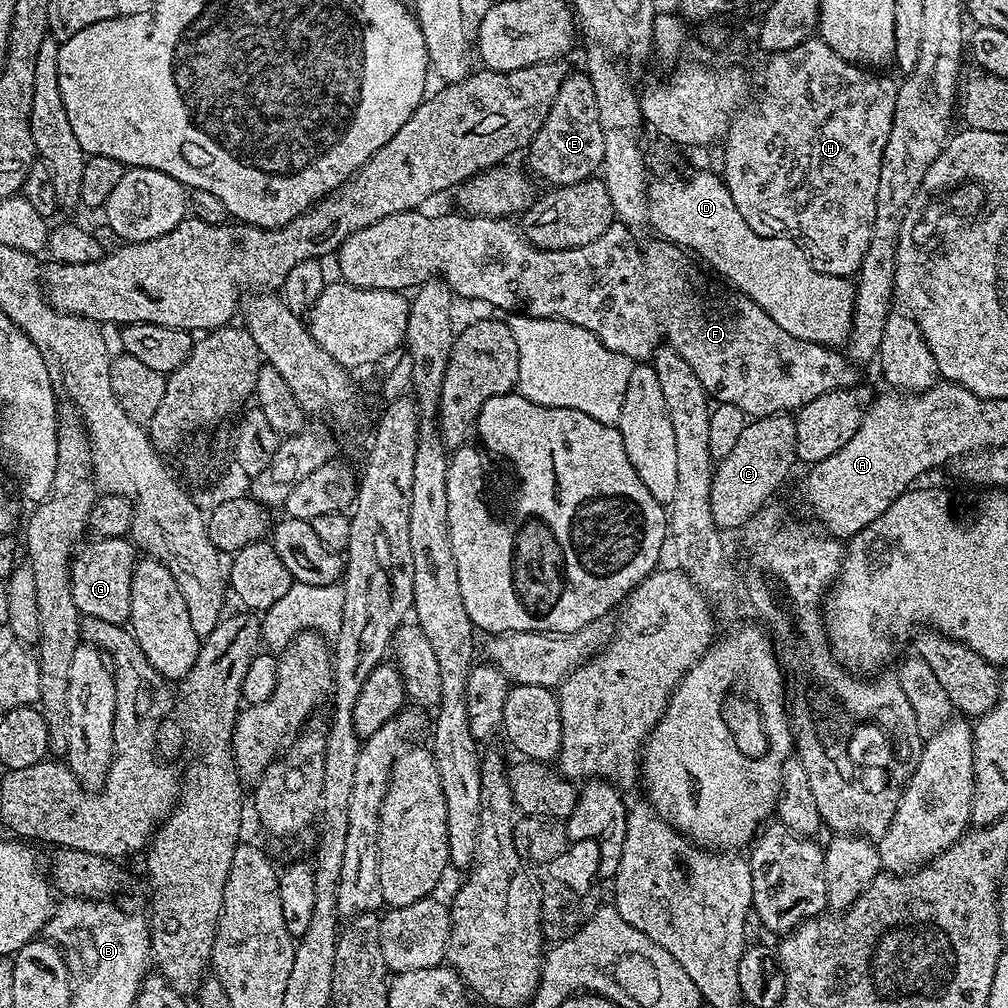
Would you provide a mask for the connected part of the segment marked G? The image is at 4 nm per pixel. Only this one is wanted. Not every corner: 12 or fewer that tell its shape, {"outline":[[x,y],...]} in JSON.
{"outline":[[92,538],[72,558],[74,606],[124,624],[131,539]]}

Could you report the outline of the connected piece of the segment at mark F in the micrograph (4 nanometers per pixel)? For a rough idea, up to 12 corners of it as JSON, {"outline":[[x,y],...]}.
{"outline":[[390,214],[334,256],[355,288],[574,322],[713,401],[792,414],[857,383],[843,351],[614,222],[546,250],[515,219]]}

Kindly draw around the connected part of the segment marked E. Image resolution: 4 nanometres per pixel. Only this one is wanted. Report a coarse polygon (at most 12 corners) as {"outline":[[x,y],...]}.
{"outline":[[569,73],[526,150],[548,186],[604,162],[598,98]]}

